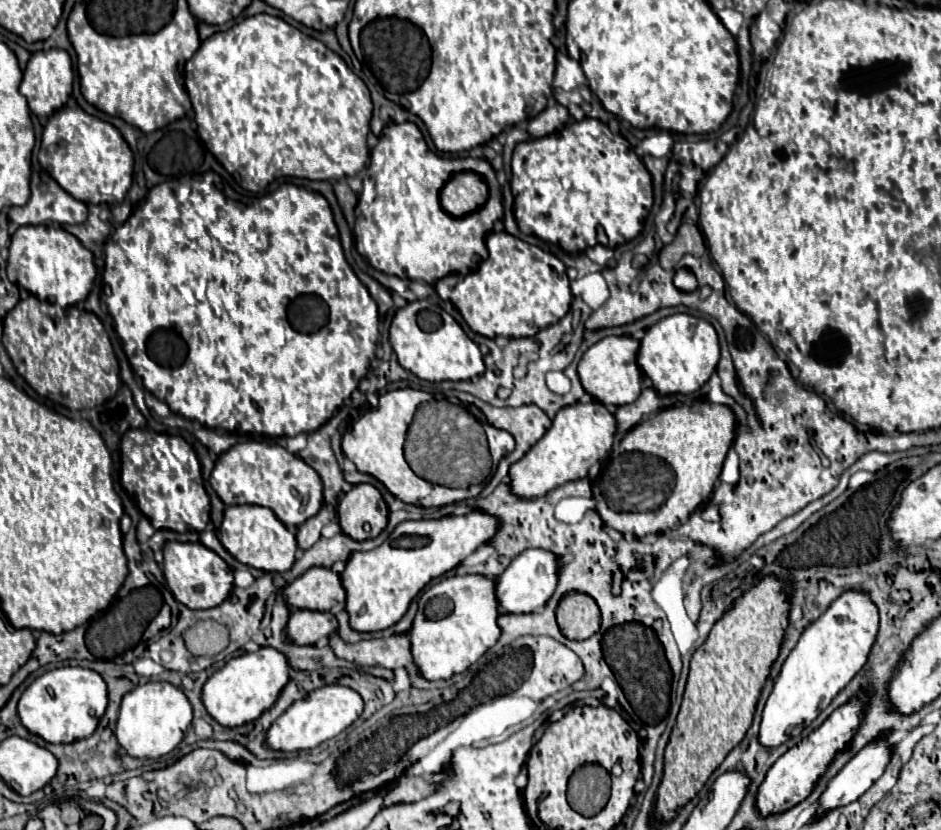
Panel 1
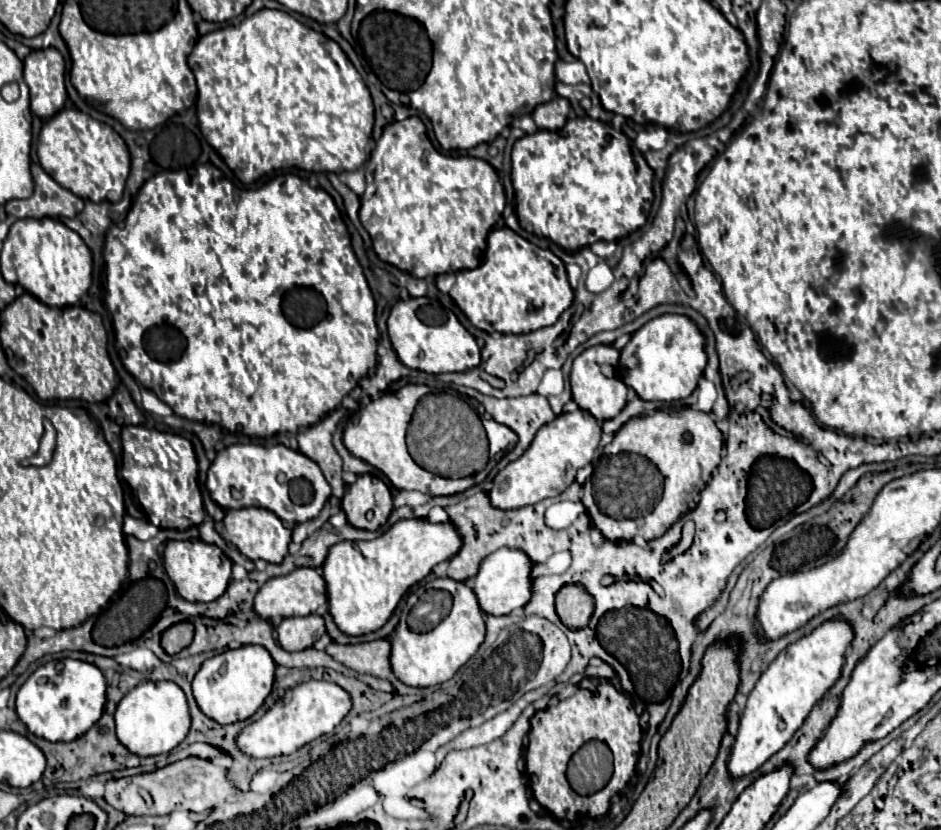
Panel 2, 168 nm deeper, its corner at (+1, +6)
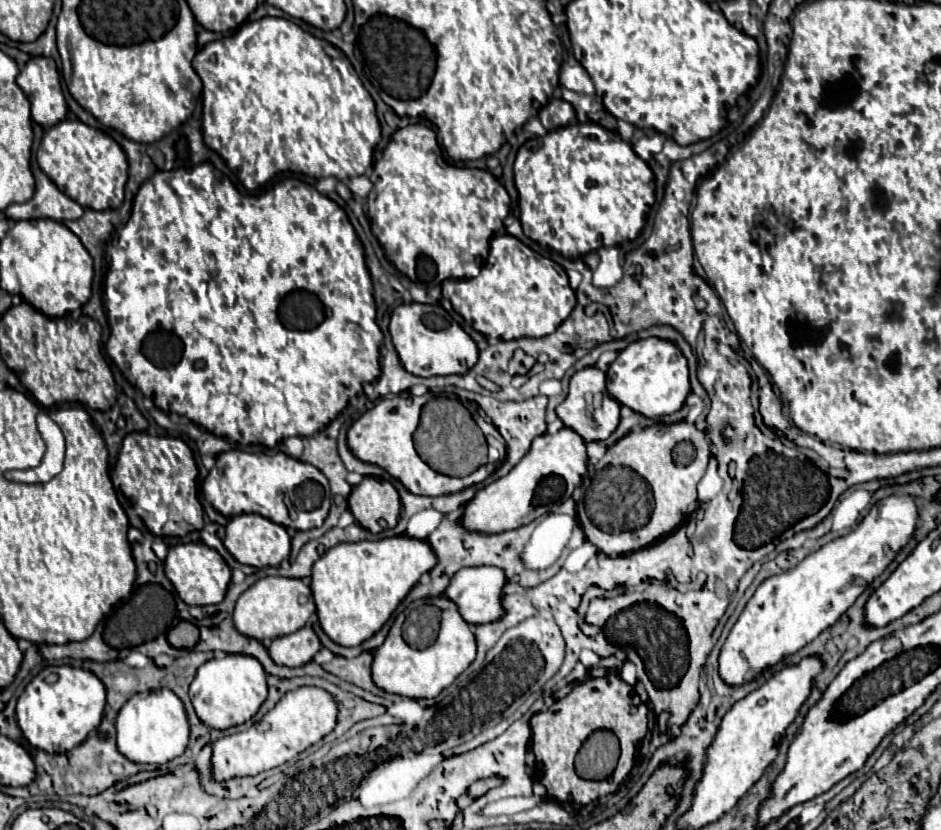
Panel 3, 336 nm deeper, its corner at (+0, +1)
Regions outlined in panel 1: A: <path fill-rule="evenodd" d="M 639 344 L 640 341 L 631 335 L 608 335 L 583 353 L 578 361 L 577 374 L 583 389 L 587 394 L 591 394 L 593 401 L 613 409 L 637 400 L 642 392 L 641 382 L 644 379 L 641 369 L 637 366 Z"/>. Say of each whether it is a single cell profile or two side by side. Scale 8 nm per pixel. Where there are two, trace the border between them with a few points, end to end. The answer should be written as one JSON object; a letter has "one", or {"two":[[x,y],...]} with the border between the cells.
{"A":"one"}

